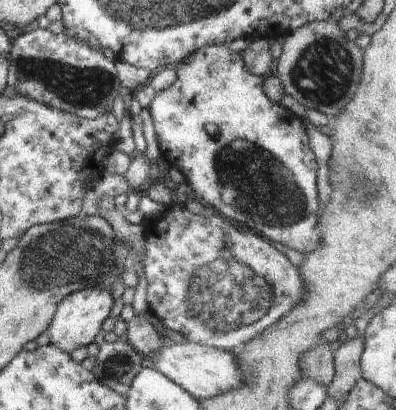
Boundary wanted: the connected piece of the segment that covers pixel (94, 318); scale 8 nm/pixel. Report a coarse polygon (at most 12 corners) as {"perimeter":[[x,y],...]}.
{"perimeter":[[93,288],[63,298],[45,332],[71,355],[95,342],[113,305]]}

